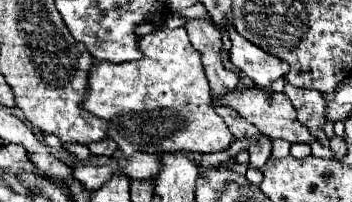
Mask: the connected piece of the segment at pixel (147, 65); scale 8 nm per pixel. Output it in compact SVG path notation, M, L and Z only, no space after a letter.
M160 28L138 40L138 50L144 54L138 62L106 64L94 62L88 74L88 98L80 104L84 110L108 122L108 138L118 144L118 150L126 156L132 152L198 152L210 154L226 150L232 142L232 134L224 120L214 112L210 100L210 86L202 72L202 60L194 52L184 28Z

